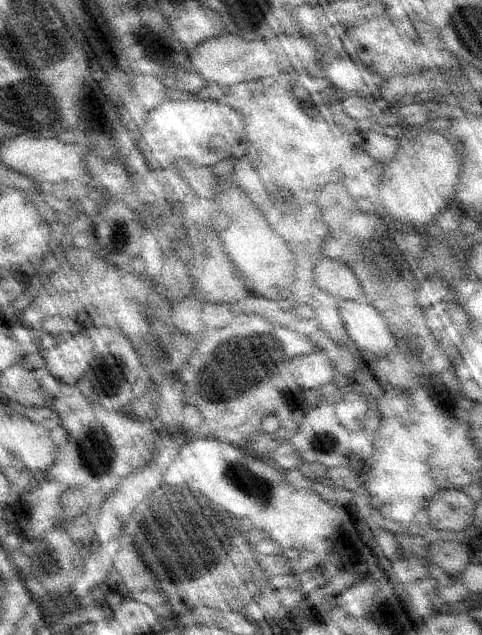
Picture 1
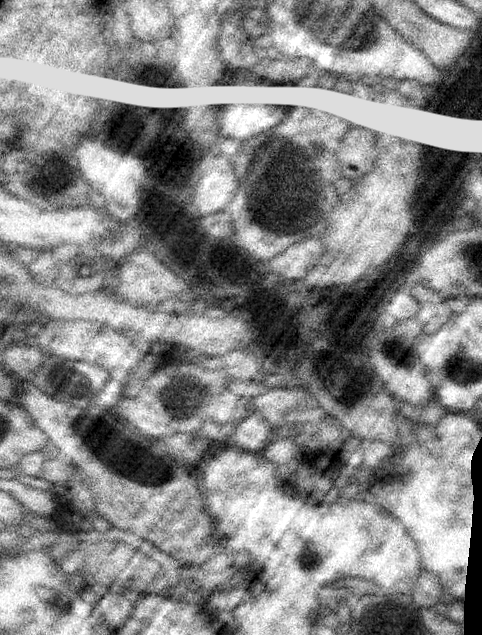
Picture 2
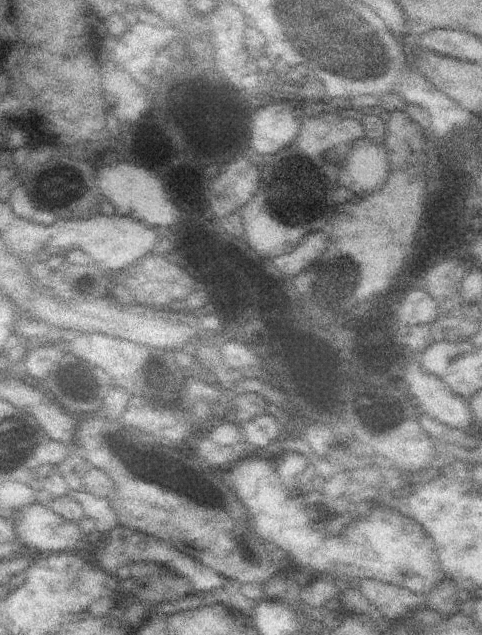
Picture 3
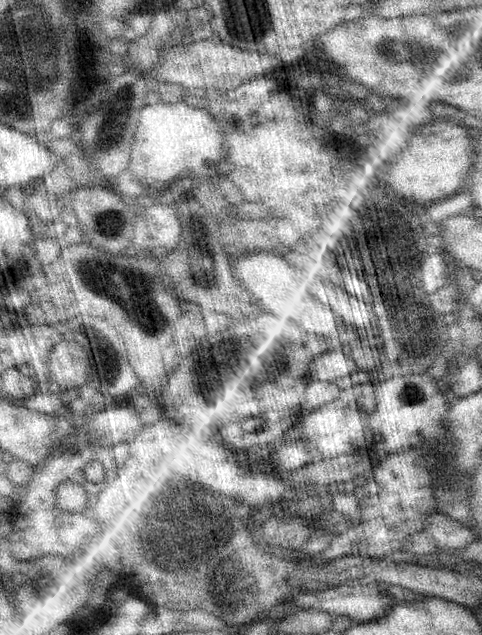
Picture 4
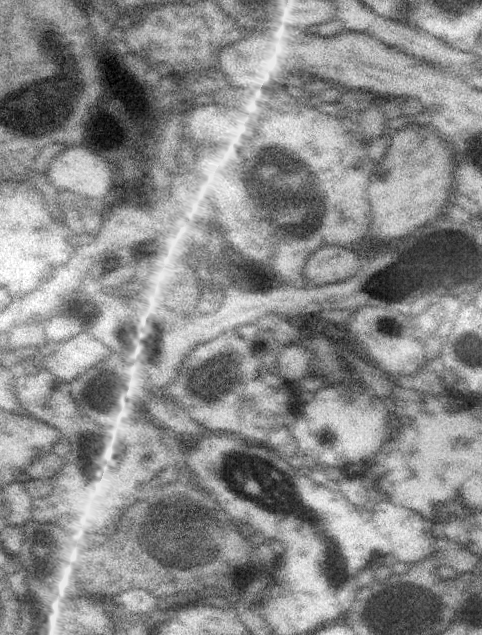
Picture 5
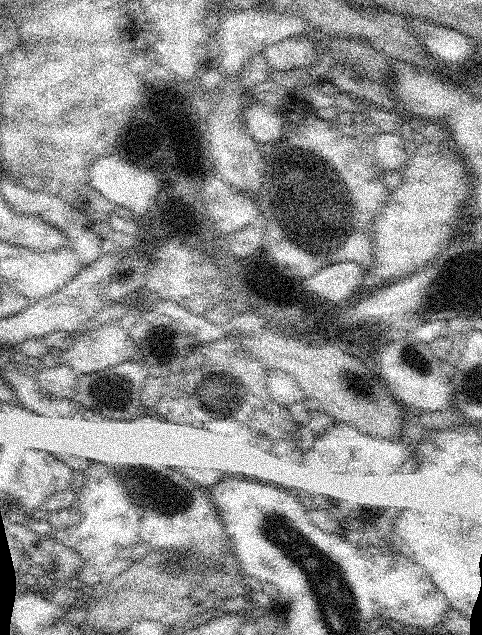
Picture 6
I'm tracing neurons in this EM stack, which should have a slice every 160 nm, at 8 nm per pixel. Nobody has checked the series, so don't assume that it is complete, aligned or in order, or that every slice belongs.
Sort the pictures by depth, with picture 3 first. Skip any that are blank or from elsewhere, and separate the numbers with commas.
3, 2, 6, 5, 1, 4

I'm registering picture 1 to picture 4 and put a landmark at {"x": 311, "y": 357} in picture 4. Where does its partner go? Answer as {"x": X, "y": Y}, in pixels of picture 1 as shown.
{"x": 305, "y": 363}

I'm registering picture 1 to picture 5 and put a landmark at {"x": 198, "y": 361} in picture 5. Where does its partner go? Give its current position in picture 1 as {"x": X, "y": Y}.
{"x": 196, "y": 367}

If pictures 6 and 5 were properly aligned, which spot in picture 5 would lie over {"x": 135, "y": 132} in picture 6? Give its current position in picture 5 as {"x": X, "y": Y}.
{"x": 109, "y": 131}

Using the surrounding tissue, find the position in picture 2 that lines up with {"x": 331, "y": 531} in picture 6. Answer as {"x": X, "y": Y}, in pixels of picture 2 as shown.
{"x": 302, "y": 489}

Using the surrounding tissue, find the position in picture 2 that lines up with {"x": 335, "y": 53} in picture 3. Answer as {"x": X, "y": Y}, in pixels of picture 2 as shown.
{"x": 335, "y": 29}

